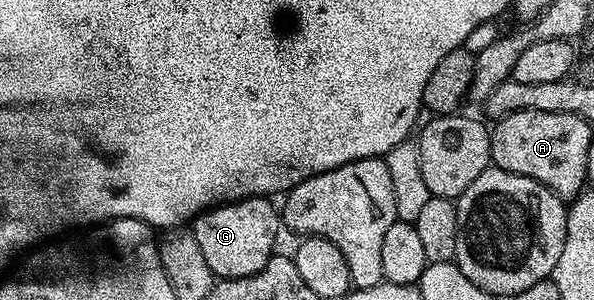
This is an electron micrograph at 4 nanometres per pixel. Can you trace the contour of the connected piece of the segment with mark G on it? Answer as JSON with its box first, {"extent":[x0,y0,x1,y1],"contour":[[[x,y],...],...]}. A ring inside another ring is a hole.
{"extent":[192,196,280,280],"contour":[[[249,196],[247,200],[235,200],[208,208],[194,217],[192,231],[196,243],[208,261],[208,270],[212,270],[218,280],[248,278],[264,270],[270,257],[275,255],[280,212],[270,200],[273,199],[266,196]]]}

